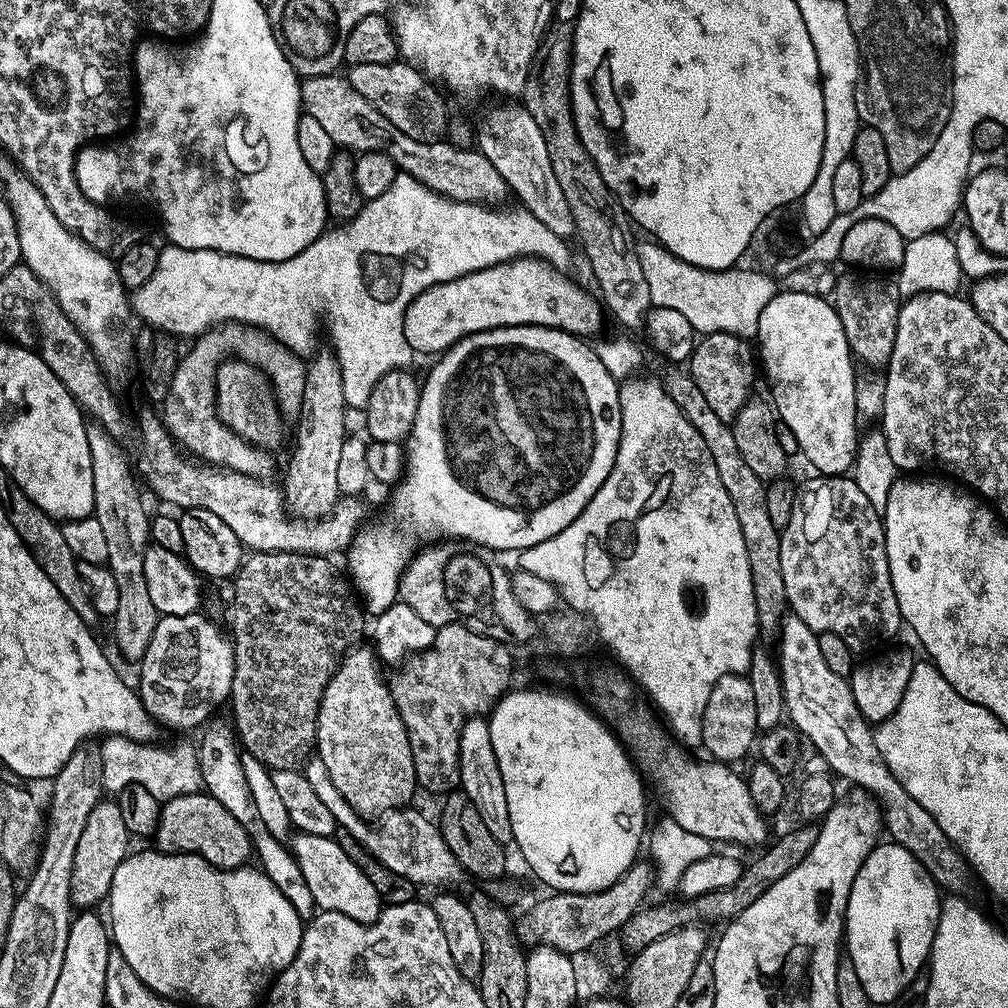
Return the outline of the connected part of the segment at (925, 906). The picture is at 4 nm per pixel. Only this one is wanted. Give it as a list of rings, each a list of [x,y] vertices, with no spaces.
[[[881,842],[862,862],[858,878],[850,886],[844,940],[847,959],[854,962],[862,990],[873,1005],[898,999],[911,989],[913,978],[921,975],[930,960],[941,903],[941,889],[910,850]]]

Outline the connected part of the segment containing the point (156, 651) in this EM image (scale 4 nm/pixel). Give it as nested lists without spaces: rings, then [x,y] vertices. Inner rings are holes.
[[[199,611],[185,616],[161,615],[150,646],[138,664],[138,699],[143,711],[168,728],[199,729],[209,719],[212,708],[223,705],[231,694],[235,664],[233,644],[225,633],[224,636],[220,633],[214,621],[200,615]]]

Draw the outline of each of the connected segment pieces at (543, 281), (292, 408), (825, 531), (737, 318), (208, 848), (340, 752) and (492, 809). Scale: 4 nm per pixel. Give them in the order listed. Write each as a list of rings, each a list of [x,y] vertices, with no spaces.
[[[522,256],[519,260],[507,260],[486,270],[478,270],[462,278],[454,278],[450,282],[435,284],[422,294],[418,294],[414,302],[410,302],[404,320],[406,341],[412,347],[413,353],[443,354],[453,344],[475,332],[513,328],[523,324],[557,328],[563,332],[572,332],[581,338],[591,337],[591,332],[596,332],[600,328],[601,301],[593,293],[592,297],[586,289],[579,288],[570,277],[571,275],[558,271],[555,265],[547,264],[544,260],[536,260],[533,256]]]
[[[217,323],[207,332],[201,332],[191,344],[192,349],[181,355],[172,379],[172,389],[162,405],[162,419],[168,433],[185,453],[200,456],[196,458],[217,468],[229,468],[232,472],[246,474],[256,480],[271,477],[272,460],[268,457],[271,455],[236,436],[220,422],[216,414],[216,369],[225,358],[239,358],[259,368],[267,376],[281,412],[285,417],[296,418],[302,406],[305,361],[275,336],[251,324]]]
[[[813,475],[813,480],[808,480],[797,491],[794,502],[794,514],[790,514],[790,522],[780,534],[780,545],[782,546],[782,580],[786,589],[787,598],[785,603],[789,606],[791,613],[802,619],[806,626],[810,626],[814,633],[834,633],[838,634],[854,654],[860,654],[870,649],[874,644],[890,639],[898,630],[902,628],[901,608],[898,606],[897,595],[894,594],[893,583],[890,582],[890,566],[886,558],[886,538],[884,537],[884,522],[881,513],[870,506],[866,499],[866,494],[858,490],[858,486],[847,475],[843,476],[821,476]]]
[[[644,238],[636,245],[638,262],[642,262],[642,274],[650,286],[650,298],[658,308],[678,310],[690,322],[697,333],[729,332],[745,338],[755,337],[758,318],[778,291],[777,281],[767,272],[751,272],[748,268],[733,266],[720,272],[699,268],[682,262],[672,252],[651,239]]]
[[[203,790],[163,801],[154,843],[161,852],[189,852],[200,856],[216,868],[243,868],[253,855],[252,839],[246,834],[246,830],[242,830],[242,826],[238,826],[238,822],[226,811],[226,806],[222,806],[222,802],[218,802]]]
[[[350,647],[344,653],[339,667],[322,694],[314,752],[322,766],[326,766],[326,774],[330,774],[334,790],[338,790],[338,794],[342,794],[346,802],[350,802],[355,812],[365,818],[380,818],[411,805],[412,795],[418,792],[418,785],[408,731],[398,714],[396,703],[392,700],[385,677],[380,677],[381,661],[371,647],[362,647]]]
[[[473,718],[465,722],[460,731],[460,783],[459,787],[468,795],[470,802],[478,806],[478,814],[482,814],[482,823],[490,829],[490,834],[505,846],[513,843],[510,826],[510,810],[506,810],[506,786],[502,786],[502,770],[498,770],[498,758],[494,758],[494,745],[490,742],[490,726],[487,719]]]

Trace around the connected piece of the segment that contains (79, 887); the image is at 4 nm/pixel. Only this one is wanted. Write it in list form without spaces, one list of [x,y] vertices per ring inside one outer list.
[[[102,798],[90,810],[90,818],[86,818],[86,830],[82,830],[82,838],[78,838],[78,850],[74,850],[74,870],[70,874],[70,894],[73,905],[80,910],[92,910],[96,903],[107,901],[108,891],[114,882],[114,870],[124,857],[129,855],[130,837],[126,830],[126,822],[122,822],[122,810],[119,803],[112,798]]]

